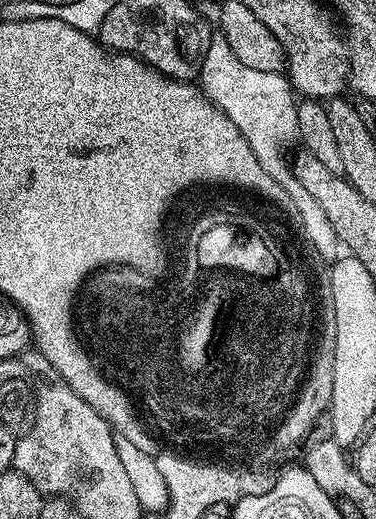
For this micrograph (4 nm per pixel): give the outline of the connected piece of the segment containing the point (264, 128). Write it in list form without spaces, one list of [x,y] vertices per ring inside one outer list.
[[[215,30],[212,31],[209,48],[200,66],[199,86],[207,98],[223,114],[229,116],[233,124],[236,124],[240,132],[246,136],[265,172],[269,172],[285,188],[286,194],[295,199],[297,206],[301,206],[316,252],[322,259],[334,261],[340,253],[341,243],[333,230],[333,224],[330,224],[325,211],[321,209],[321,204],[297,180],[288,159],[286,162],[283,156],[283,146],[293,140],[295,142],[299,136],[298,99],[290,79],[281,72],[264,72],[246,66],[237,58],[223,32]]]

